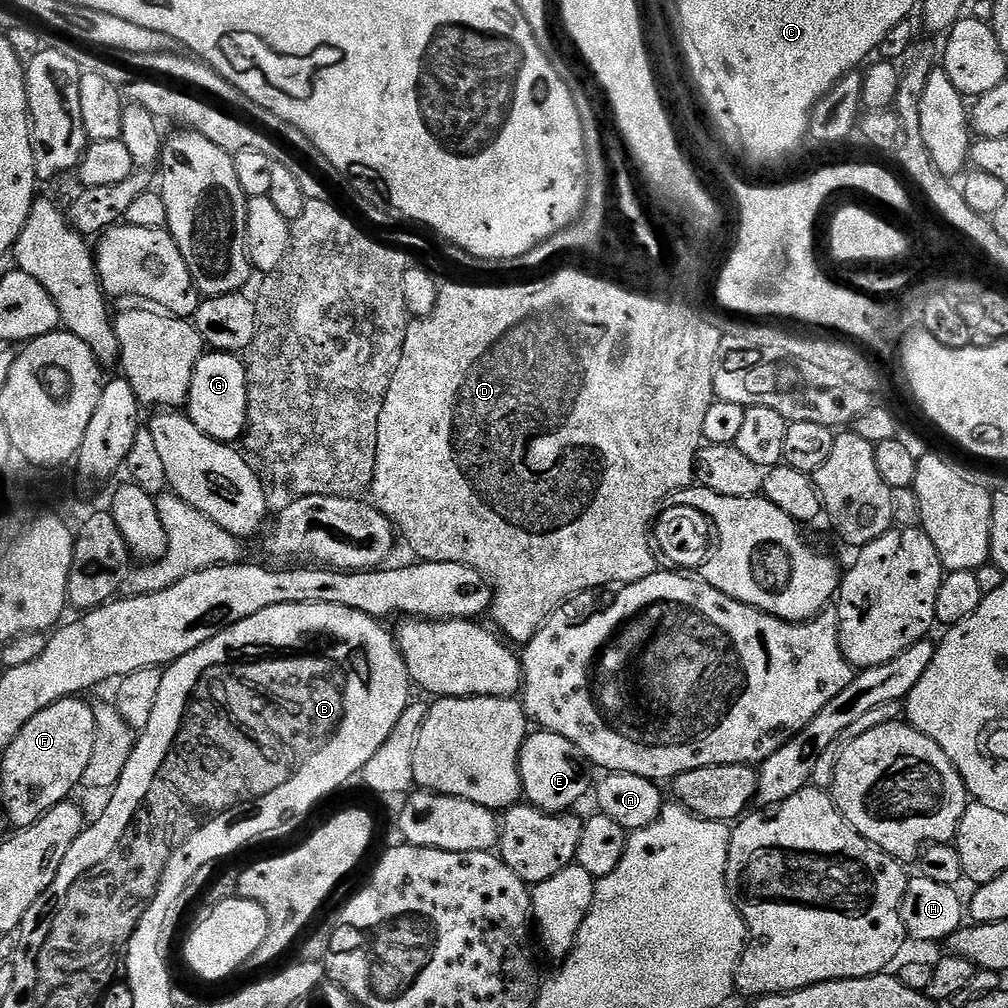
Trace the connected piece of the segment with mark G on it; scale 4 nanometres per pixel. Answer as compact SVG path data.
M205 351L200 357L198 366L194 366L194 378L190 378L190 390L188 391L188 403L186 414L210 438L214 438L223 444L235 445L236 439L245 435L248 426L248 366L237 353Z

